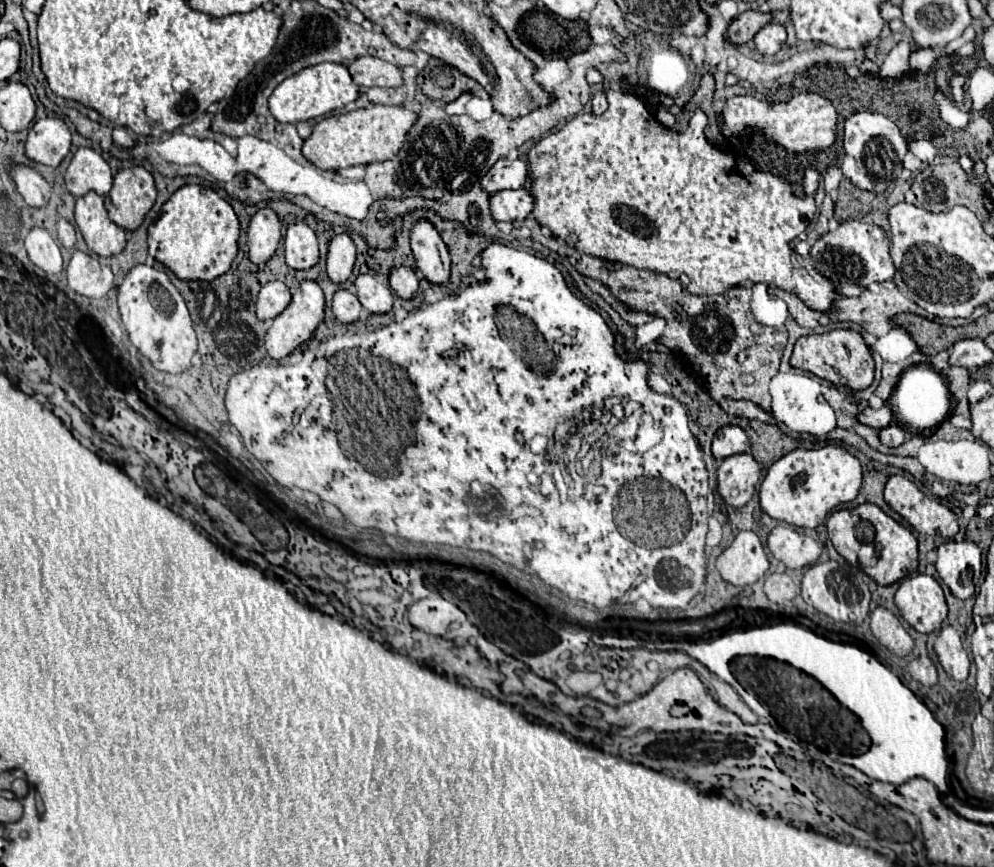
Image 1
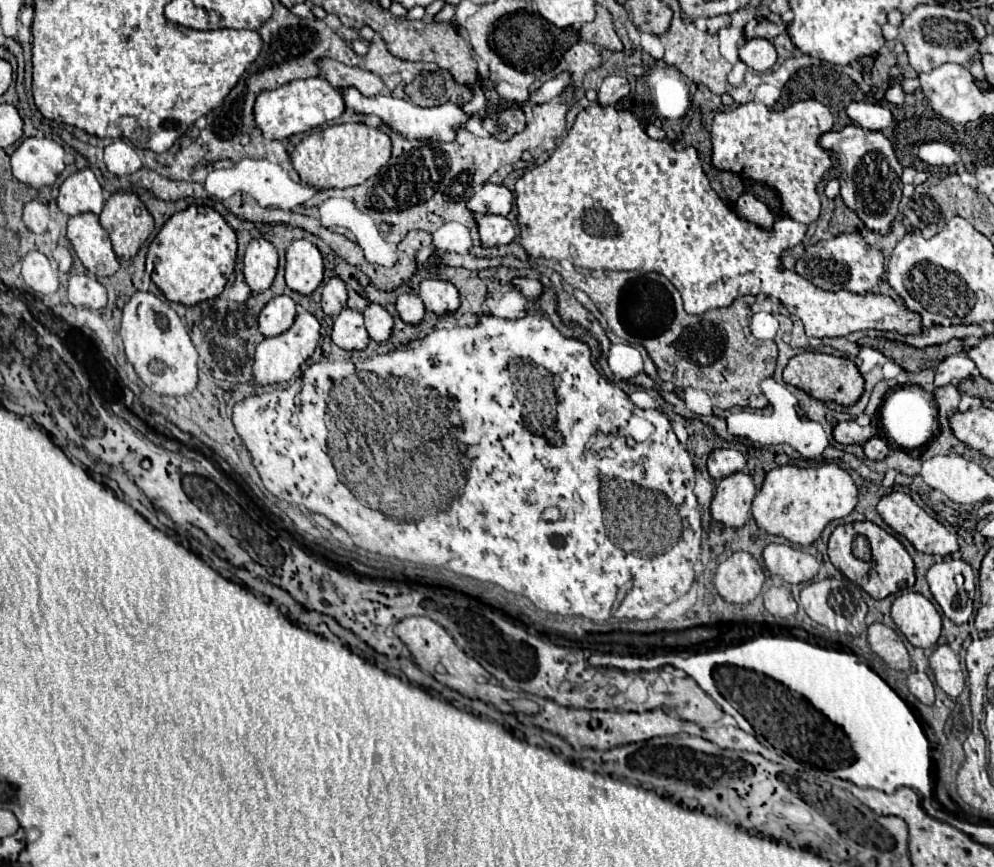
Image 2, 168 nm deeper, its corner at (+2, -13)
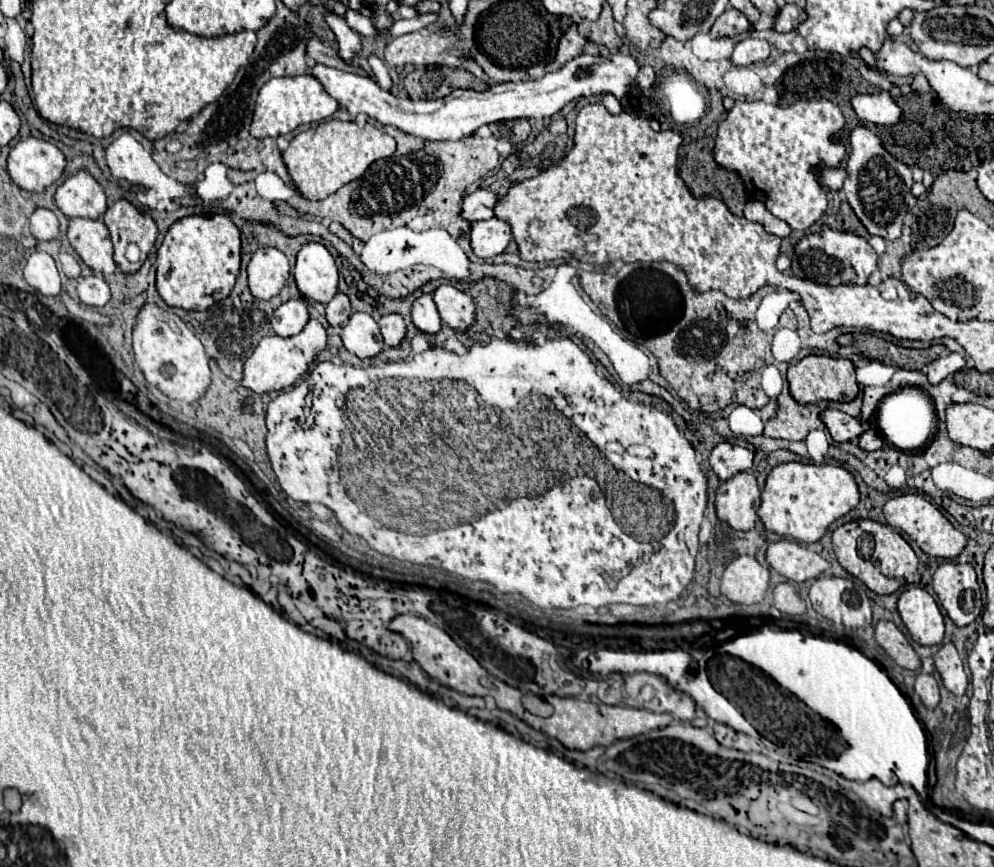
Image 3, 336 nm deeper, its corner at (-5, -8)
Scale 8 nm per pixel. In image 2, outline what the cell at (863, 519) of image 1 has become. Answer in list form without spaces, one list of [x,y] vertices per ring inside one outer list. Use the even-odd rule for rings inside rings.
[[[848,523],[834,529],[828,541],[828,557],[850,581],[858,583],[870,597],[884,599],[914,585],[914,561],[902,543],[874,523]]]

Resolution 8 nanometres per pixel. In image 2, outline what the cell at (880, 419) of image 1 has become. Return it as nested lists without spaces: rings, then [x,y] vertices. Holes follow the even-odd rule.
[[[838,421],[832,429],[832,435],[834,435],[834,441],[842,445],[850,445],[850,443],[864,445],[870,437],[876,435],[876,425],[860,427],[856,421]]]

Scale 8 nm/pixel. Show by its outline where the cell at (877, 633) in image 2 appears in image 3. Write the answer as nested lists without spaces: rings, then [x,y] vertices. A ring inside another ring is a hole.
[[[879,620],[875,626],[875,640],[901,668],[907,668],[907,670],[921,668],[919,656],[915,654],[909,640],[903,636],[903,632],[893,622]]]

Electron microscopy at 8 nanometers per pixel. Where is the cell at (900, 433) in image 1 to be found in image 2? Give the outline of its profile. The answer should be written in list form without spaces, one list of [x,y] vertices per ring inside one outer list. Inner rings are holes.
[[[872,437],[868,439],[868,443],[864,443],[864,453],[868,459],[884,459],[890,453],[890,449],[882,437]]]

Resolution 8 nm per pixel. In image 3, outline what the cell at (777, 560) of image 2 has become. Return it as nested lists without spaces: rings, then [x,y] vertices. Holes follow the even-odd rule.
[[[777,540],[767,548],[767,562],[779,574],[793,582],[817,578],[827,570],[827,562],[813,550],[793,540]]]

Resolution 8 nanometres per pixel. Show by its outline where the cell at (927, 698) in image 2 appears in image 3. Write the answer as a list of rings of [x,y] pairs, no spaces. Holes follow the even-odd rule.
[[[923,672],[917,674],[915,692],[919,694],[919,698],[927,708],[935,708],[939,704],[939,684],[933,678],[933,674],[923,674]]]

